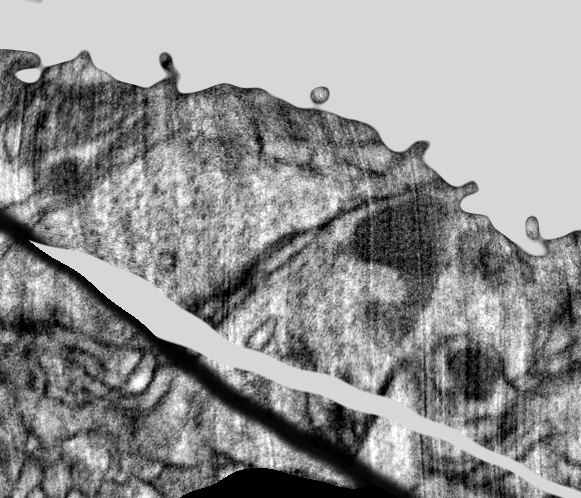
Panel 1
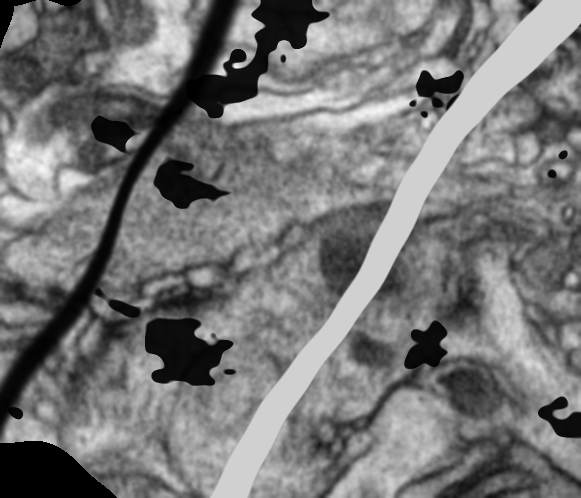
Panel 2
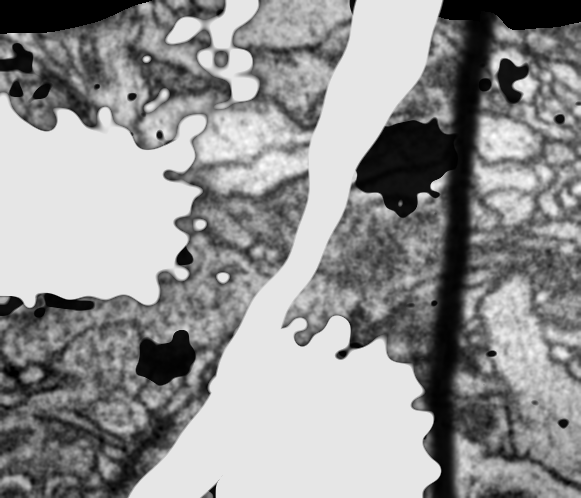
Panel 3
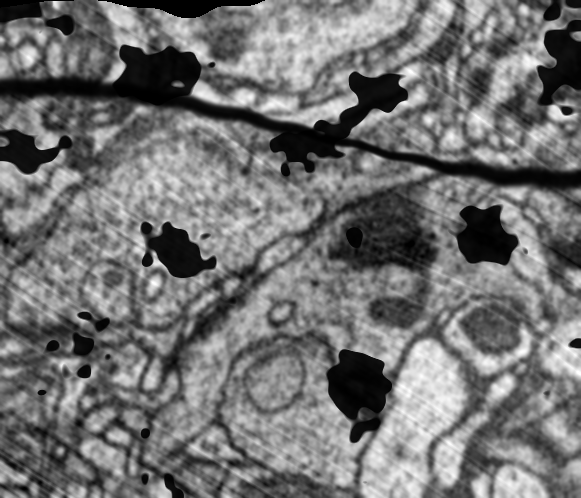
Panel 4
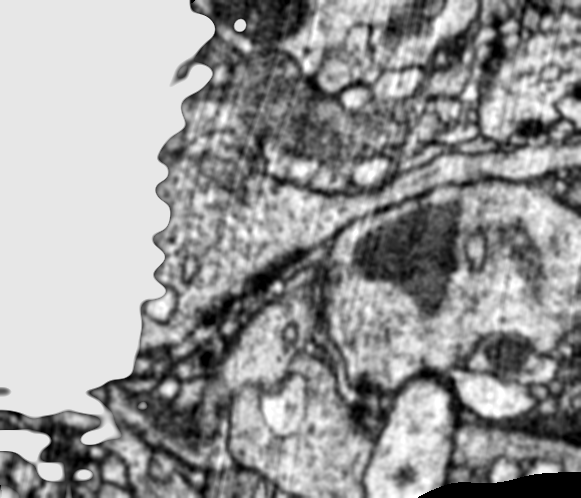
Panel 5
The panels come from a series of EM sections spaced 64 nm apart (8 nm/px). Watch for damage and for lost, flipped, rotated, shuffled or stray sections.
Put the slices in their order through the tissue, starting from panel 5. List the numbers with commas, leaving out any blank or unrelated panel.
5, 1, 4, 2, 3

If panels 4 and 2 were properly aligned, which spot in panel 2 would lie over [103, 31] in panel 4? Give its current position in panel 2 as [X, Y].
[144, 5]

